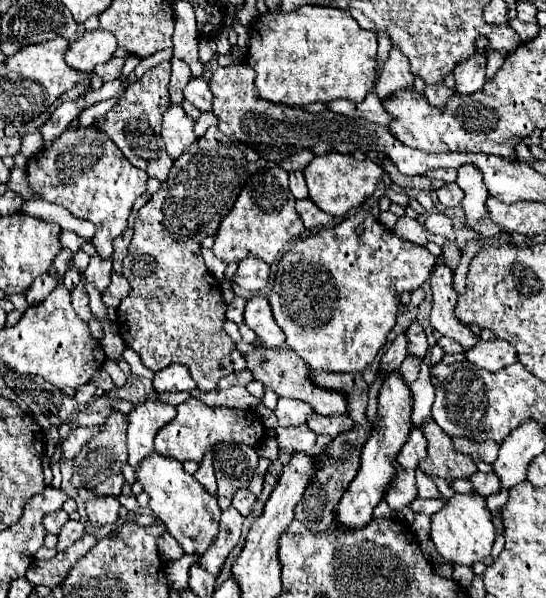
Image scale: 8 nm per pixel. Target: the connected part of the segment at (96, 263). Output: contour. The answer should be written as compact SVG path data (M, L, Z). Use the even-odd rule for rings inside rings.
M98 254L90 258L88 268L84 270L84 276L88 282L92 282L100 292L110 284L110 274L112 274L112 258L100 258Z

